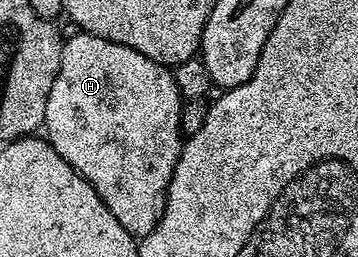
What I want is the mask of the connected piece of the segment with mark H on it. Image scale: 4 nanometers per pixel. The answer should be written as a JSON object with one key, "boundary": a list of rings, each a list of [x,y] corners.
{"boundary":[[[75,32],[72,38],[68,37],[64,41],[63,51],[61,52],[61,68],[57,72],[57,80],[53,80],[53,92],[49,92],[49,100],[45,104],[45,120],[42,129],[45,131],[47,141],[51,143],[51,147],[58,154],[63,155],[63,159],[93,187],[97,196],[101,196],[101,200],[109,208],[109,212],[113,212],[113,216],[117,216],[121,228],[125,228],[131,234],[134,234],[136,239],[142,240],[145,235],[152,234],[163,215],[163,209],[167,203],[167,189],[171,184],[171,177],[177,168],[177,160],[183,150],[185,141],[183,125],[181,124],[184,101],[185,99],[177,88],[174,73],[168,67],[162,66],[161,63],[149,60],[149,56],[137,52],[131,46],[117,44],[105,40],[101,36],[93,36],[82,32]]]}

